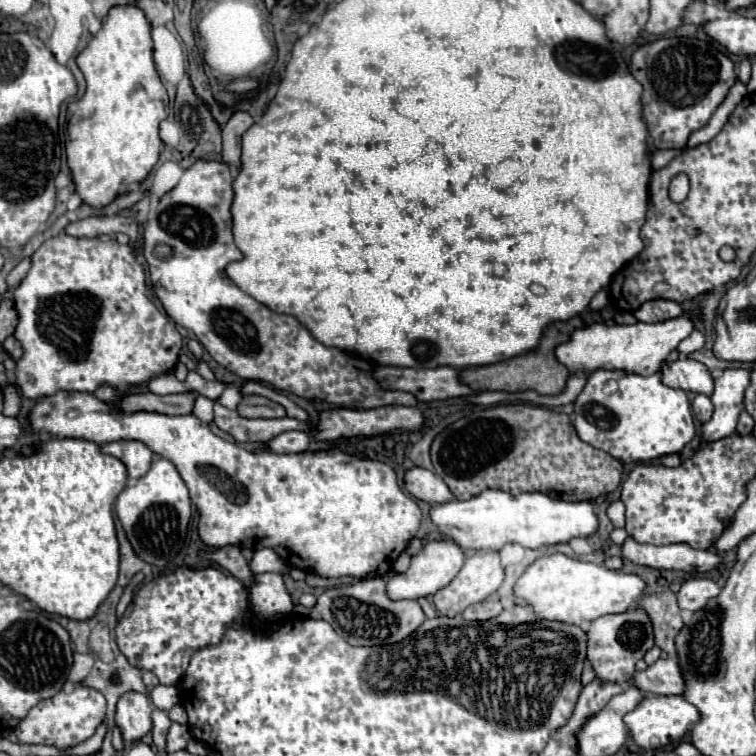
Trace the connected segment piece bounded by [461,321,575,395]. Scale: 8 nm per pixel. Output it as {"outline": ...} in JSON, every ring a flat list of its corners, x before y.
{"outline":[[551,323,541,339,541,345,525,355,513,357,511,361,503,361,499,365,487,365,487,367,477,367,477,369,465,369,461,373,461,379,471,385,473,389,485,389,485,391,527,391,533,389,541,395,559,395,565,391,567,379,571,377,571,371,561,365,555,357,555,347,561,345,563,341,567,341,569,333,575,329,575,323]]}

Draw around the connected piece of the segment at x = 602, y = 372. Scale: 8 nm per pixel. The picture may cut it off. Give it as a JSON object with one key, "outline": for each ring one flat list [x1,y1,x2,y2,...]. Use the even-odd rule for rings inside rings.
{"outline":[[597,369,589,375,585,389,579,393,575,399,575,421,573,421,577,435,581,441,609,453,611,457,623,461,623,463,645,463,645,461,655,461,663,455,679,453,685,445,689,445,695,437,695,421,693,421,693,411,691,403,681,389,671,389,661,383,661,373,655,375,637,375,637,373,627,373,627,371,609,371,609,369],[615,379,619,389,613,395,603,393,603,385]]}

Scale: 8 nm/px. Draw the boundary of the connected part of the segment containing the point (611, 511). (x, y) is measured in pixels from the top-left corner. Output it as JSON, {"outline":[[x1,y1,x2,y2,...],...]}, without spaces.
{"outline":[[621,501,609,503,609,507,607,507,607,517,611,519,611,523,613,523,615,527,623,527,623,519,625,519,625,507,623,507,623,503,621,503]]}

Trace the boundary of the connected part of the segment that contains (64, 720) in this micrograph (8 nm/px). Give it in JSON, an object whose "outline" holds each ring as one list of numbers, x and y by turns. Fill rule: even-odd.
{"outline":[[75,687,71,691,61,691,55,697,41,701,31,709,31,713,15,727,15,735,21,743,53,745,57,749,69,749,87,741,97,725,105,719,105,697,91,687]]}

